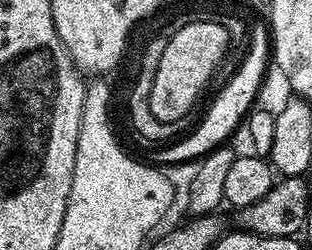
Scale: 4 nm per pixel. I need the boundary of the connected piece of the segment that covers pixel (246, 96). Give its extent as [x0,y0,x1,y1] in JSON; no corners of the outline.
[152,20,272,167]

